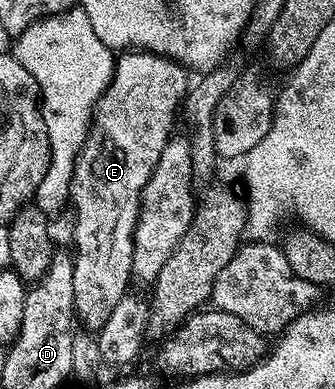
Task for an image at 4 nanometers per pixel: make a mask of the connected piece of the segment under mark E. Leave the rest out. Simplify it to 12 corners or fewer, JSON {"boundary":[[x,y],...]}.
{"boundary":[[115,57],[76,158],[74,316],[99,330],[133,279],[142,190],[190,87]]}

